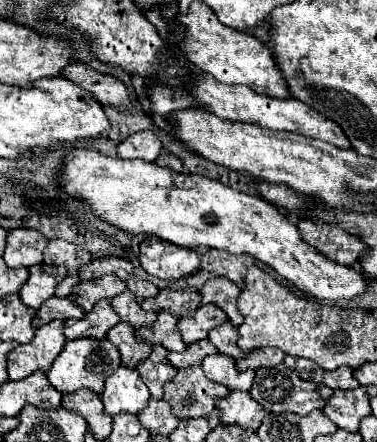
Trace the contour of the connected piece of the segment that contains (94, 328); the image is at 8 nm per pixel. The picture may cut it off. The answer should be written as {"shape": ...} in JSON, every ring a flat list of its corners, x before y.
{"shape":[[101,300,83,318,65,320,63,334,65,334,67,340,75,340,75,338,97,338,97,340,103,340,107,330,113,328,117,322,121,322,121,320,117,318,115,310,111,308,111,302,109,300]]}

